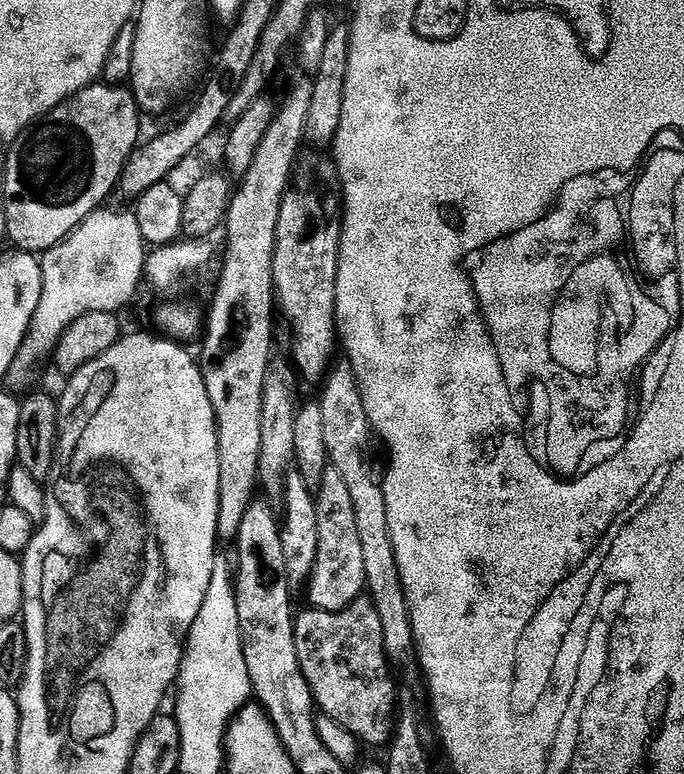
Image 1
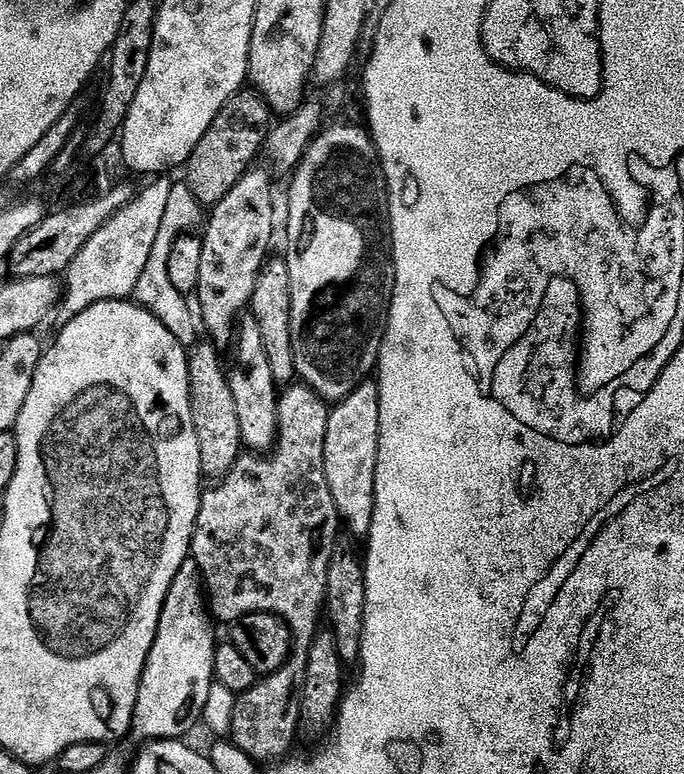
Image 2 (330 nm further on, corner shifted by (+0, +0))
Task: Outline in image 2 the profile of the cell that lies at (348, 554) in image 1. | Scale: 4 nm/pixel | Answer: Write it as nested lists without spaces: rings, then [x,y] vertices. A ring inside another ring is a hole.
[[[293,382],[280,392],[278,402],[278,435],[270,454],[261,458],[256,454],[244,454],[237,460],[236,465],[228,472],[227,476],[219,481],[218,486],[205,491],[200,498],[200,513],[196,519],[196,530],[192,534],[191,559],[194,561],[199,575],[202,577],[203,587],[206,589],[207,599],[210,601],[210,612],[213,617],[227,622],[235,622],[241,616],[248,616],[252,612],[270,612],[280,617],[292,631],[292,639],[295,644],[304,644],[304,649],[309,652],[312,641],[318,635],[318,622],[322,620],[322,613],[326,608],[328,594],[328,571],[330,570],[330,558],[334,554],[334,546],[341,531],[342,521],[336,510],[336,503],[330,494],[330,486],[326,482],[324,473],[324,443],[326,442],[326,426],[328,425],[329,405],[312,388],[303,382]],[[220,487],[220,488],[216,488]],[[244,600],[264,600],[264,604],[252,604],[252,611]],[[216,615],[216,616],[215,616]],[[308,628],[308,636],[300,636]]]

